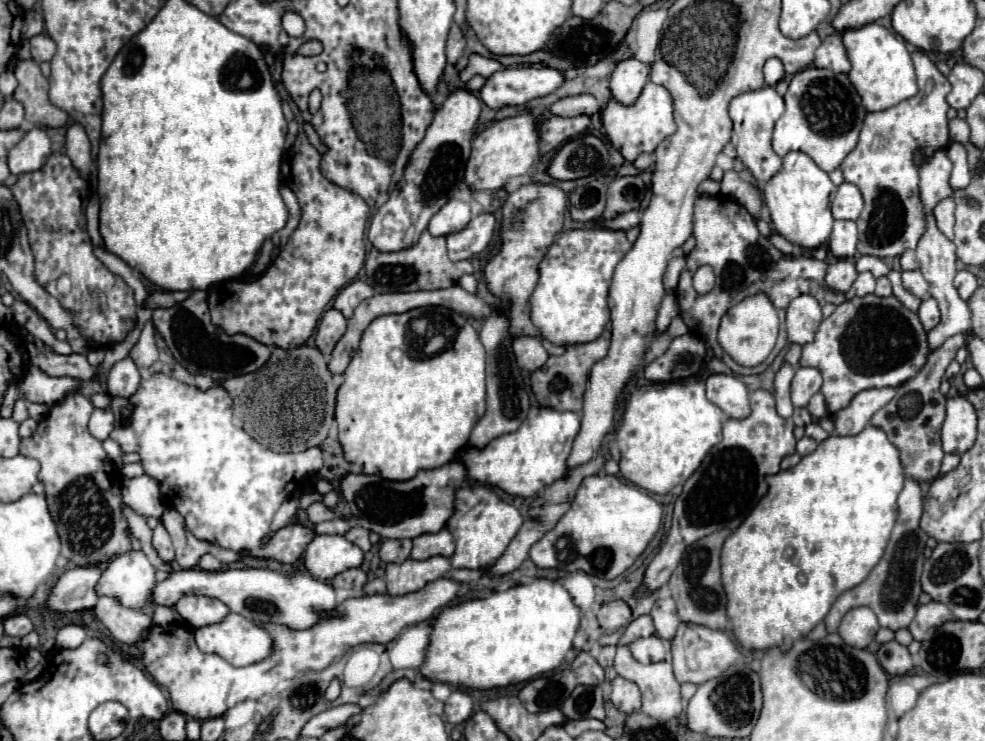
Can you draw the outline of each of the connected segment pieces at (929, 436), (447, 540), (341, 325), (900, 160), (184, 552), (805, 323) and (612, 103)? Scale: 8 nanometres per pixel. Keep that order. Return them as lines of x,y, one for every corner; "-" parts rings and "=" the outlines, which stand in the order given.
966,334
948,338
942,348
934,350
928,356
924,368
912,380
908,380
896,392
896,396
882,410
878,410
870,420
870,424
882,428
888,434
888,440
900,450
906,476
918,482
932,482
940,472
940,464
944,458
942,444
940,444
940,428
946,418
946,410
944,410
946,396
940,392
940,382
944,378
948,364
954,360
956,350
962,348
964,342
966,342
=
446,528
436,534
422,534
422,536
414,538
412,542
414,542
414,548
412,548
414,560
426,560
432,556
450,558
454,554
454,540
=
330,308
322,316
322,320
318,324
318,330
316,330
316,346
318,346
318,350
324,356
330,356
336,342
342,338
344,330
346,330
346,318
342,316
342,312
=
922,50
912,52
912,62
918,76
918,94
888,110
868,112
856,148
840,164
846,182
858,186
864,196
864,210
856,220
858,254
878,258
900,256
904,250
916,248
926,228
924,204
918,194
918,164
914,164
914,156
916,152
922,152
922,156
928,158
932,152
946,150
950,142
946,116
950,108
946,102
950,82
=
166,508
164,510
162,522
164,522
166,530
172,536
174,550
176,550
176,562
184,570
196,568
204,554
214,554
224,564
240,560
240,556
236,552
220,548
218,544
212,544
212,542
206,542
206,540
198,540
196,536
192,536
192,532
188,532
188,528
184,524
184,518
174,508
=
800,294
788,304
786,330
790,342
794,344
812,342
820,322
822,322
822,308
814,296
=
648,82
638,96
638,100
630,106
624,106
616,102
614,98
608,100
608,104
602,110
602,126
616,150
628,160
634,162
642,152
654,152
656,146
672,132
676,132
676,122
674,122
674,104
670,92
654,82

